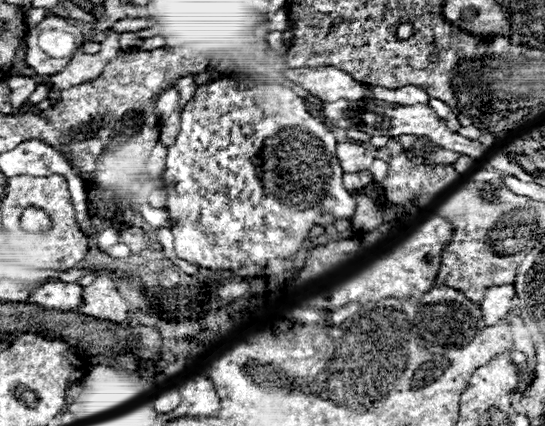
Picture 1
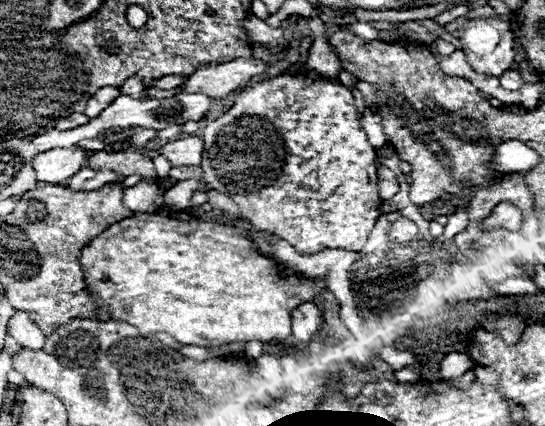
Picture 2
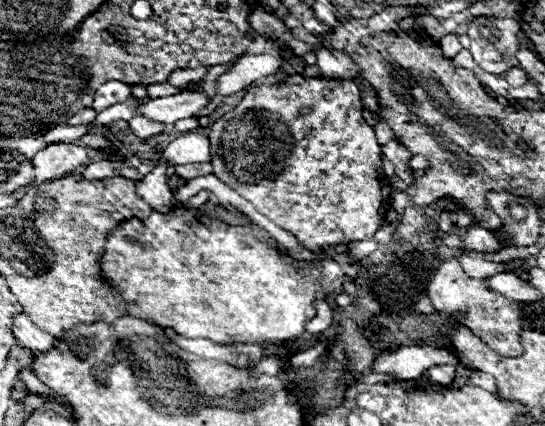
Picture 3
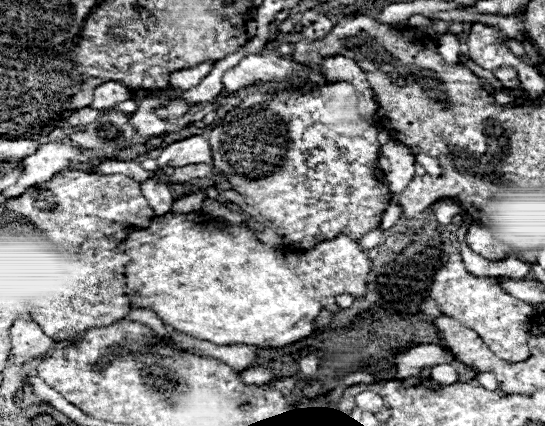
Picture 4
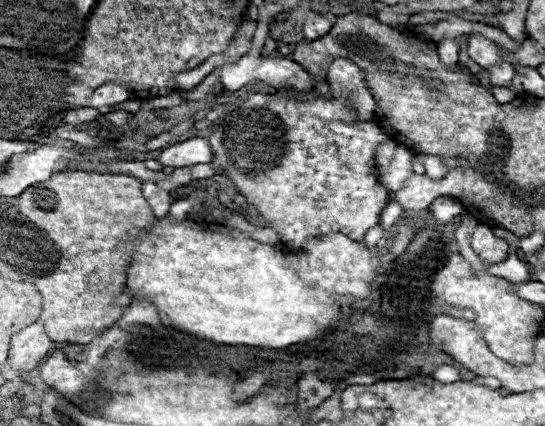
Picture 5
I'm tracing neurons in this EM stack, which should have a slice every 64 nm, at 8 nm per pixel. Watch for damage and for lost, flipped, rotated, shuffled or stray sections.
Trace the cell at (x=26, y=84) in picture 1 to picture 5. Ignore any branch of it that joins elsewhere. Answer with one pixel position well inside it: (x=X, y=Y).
(x=502, y=75)

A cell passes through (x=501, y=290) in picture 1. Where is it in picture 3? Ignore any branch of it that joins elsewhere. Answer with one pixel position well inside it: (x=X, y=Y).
(x=28, y=334)

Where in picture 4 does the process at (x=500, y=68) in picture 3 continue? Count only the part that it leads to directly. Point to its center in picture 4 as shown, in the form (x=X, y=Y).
(x=490, y=52)

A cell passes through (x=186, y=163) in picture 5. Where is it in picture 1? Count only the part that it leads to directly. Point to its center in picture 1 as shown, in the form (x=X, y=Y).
(x=352, y=158)

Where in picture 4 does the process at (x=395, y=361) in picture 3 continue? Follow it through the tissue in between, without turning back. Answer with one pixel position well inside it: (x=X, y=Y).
(x=408, y=365)

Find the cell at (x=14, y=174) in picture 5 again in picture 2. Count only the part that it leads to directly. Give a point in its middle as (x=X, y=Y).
(x=53, y=166)

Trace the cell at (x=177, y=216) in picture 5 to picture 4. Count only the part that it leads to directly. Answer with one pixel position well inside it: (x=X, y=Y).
(x=186, y=205)

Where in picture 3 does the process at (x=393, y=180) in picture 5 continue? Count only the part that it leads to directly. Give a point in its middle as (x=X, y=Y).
(x=393, y=152)

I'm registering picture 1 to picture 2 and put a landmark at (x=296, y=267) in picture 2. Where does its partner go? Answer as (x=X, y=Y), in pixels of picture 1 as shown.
(x=256, y=290)

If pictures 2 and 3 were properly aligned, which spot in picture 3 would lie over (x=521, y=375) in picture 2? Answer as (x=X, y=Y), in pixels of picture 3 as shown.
(x=513, y=379)

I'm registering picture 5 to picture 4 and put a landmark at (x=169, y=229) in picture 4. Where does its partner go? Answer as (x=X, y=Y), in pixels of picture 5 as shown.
(x=169, y=229)

